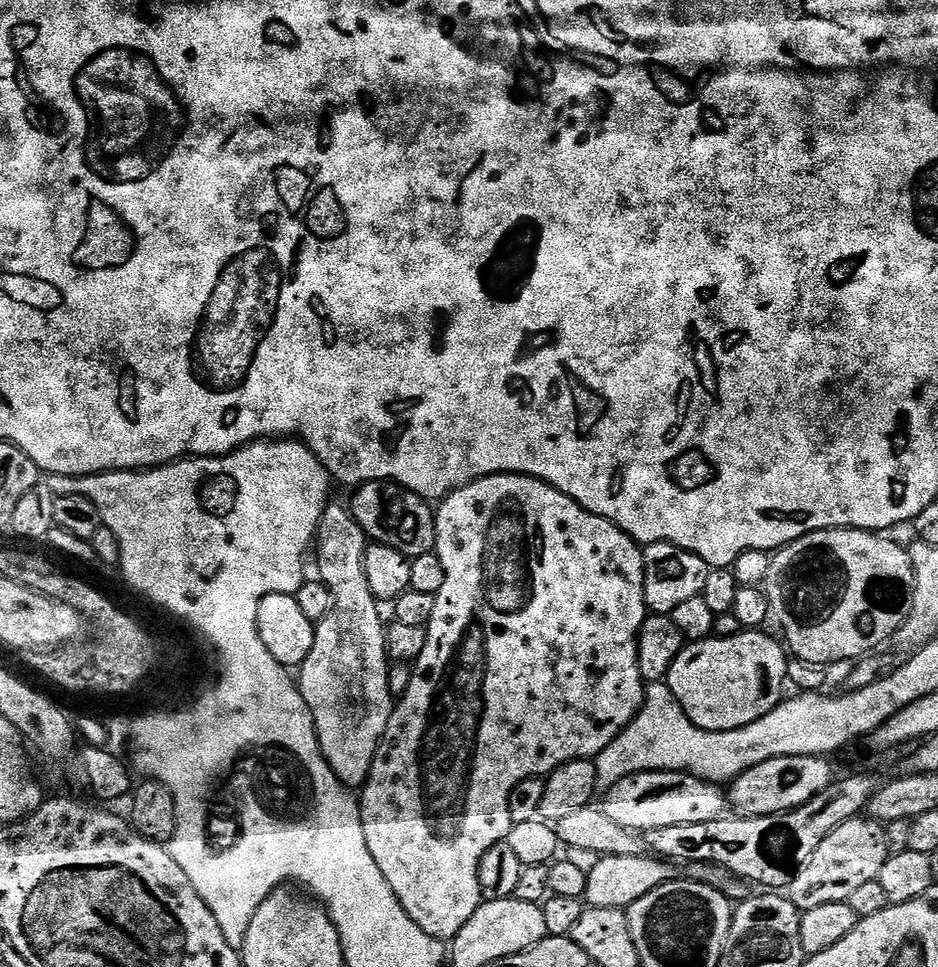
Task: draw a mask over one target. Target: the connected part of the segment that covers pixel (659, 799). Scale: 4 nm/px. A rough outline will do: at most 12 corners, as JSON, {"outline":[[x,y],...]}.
{"outline":[[636,772],[603,796],[641,834],[719,820],[721,785],[689,772]]}

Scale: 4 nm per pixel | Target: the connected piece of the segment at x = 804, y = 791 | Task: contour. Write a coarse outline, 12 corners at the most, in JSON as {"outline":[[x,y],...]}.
{"outline":[[823,756],[770,758],[731,781],[742,816],[789,812],[832,784]]}

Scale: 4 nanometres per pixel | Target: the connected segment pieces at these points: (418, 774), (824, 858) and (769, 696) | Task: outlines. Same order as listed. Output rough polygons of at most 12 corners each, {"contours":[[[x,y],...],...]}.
{"contours":[[[499,472],[358,799],[451,942],[524,779],[644,702],[641,545]],[[842,822],[794,874],[805,913],[879,880],[885,825]],[[741,630],[693,640],[668,689],[702,730],[779,706],[790,656]]]}

